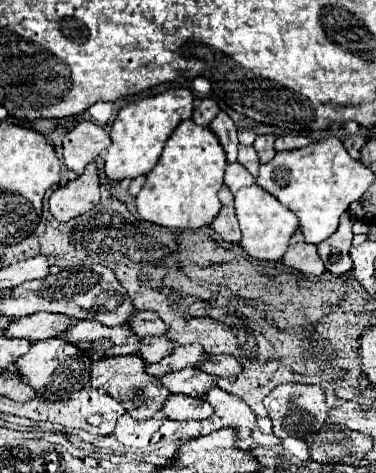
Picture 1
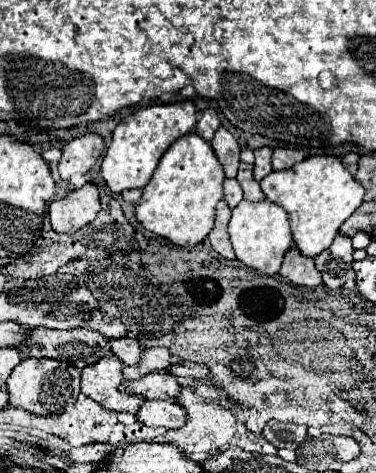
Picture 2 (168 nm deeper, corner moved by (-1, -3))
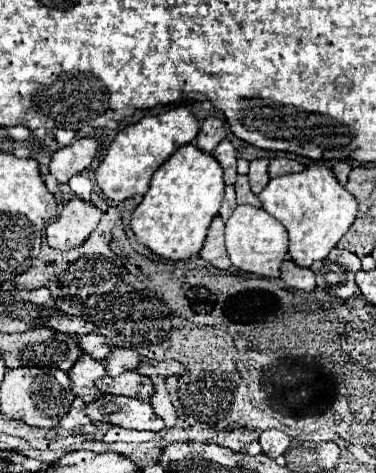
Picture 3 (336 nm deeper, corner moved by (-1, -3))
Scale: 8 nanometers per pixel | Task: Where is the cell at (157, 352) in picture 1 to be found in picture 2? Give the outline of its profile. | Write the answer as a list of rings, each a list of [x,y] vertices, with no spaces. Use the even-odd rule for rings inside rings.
[[[128,337],[110,341],[110,347],[112,347],[112,353],[118,359],[122,359],[126,365],[138,365],[138,361],[142,357],[142,351],[144,351],[144,347],[138,339],[128,339]]]

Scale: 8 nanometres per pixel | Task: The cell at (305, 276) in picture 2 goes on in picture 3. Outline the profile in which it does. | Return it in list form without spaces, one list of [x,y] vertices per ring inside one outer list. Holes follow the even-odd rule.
[[[294,261],[282,263],[280,279],[288,285],[288,289],[298,289],[298,291],[314,291],[316,289],[314,273],[310,269],[298,267]]]

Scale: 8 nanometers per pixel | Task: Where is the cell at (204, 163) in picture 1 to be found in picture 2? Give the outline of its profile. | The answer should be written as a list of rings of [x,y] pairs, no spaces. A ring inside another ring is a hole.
[[[186,133],[178,141],[174,141],[174,145],[162,155],[150,183],[144,187],[142,199],[136,207],[136,219],[142,223],[142,227],[160,237],[166,237],[174,245],[194,247],[206,239],[206,235],[214,225],[214,209],[222,199],[222,183],[224,183],[224,171],[210,143],[202,141],[198,133]]]

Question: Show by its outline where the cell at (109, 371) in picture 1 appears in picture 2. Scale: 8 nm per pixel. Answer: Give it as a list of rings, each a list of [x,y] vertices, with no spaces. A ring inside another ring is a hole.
[[[104,357],[96,361],[94,365],[88,365],[82,371],[82,393],[90,399],[98,401],[102,407],[112,411],[124,411],[124,413],[138,413],[138,407],[142,407],[144,397],[134,397],[120,393],[118,385],[122,385],[122,367],[124,363],[118,361],[118,357]]]

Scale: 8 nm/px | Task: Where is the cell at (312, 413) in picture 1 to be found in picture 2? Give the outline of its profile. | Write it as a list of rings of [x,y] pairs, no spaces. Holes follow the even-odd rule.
[[[268,421],[264,425],[264,437],[276,445],[278,449],[288,447],[288,449],[298,449],[302,441],[306,439],[308,425],[294,425],[294,423],[282,423],[282,421]]]

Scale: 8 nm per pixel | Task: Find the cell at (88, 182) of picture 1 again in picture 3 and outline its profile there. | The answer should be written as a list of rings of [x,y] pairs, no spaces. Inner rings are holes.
[[[70,199],[54,223],[46,227],[46,239],[52,249],[70,251],[80,247],[100,221],[100,209],[82,199]]]

